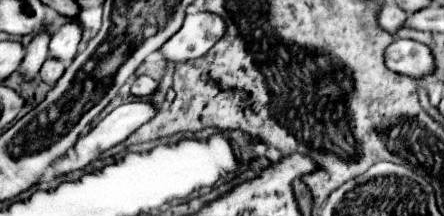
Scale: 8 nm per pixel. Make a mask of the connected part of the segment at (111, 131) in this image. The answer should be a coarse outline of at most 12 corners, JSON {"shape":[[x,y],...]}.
{"shape":[[148,102],[114,108],[62,158],[58,176],[86,168],[156,116]]}

